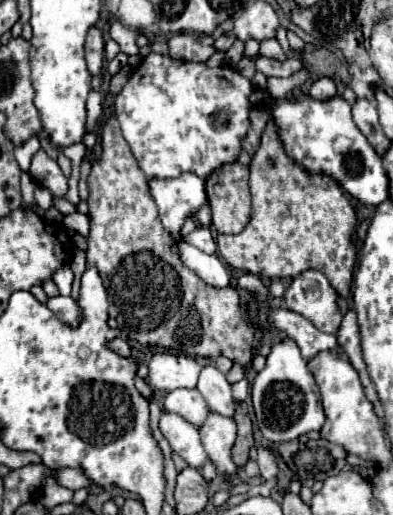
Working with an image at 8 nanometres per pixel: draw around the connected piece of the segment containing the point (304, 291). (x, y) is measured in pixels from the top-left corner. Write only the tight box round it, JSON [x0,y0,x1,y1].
[284,269,342,333]

